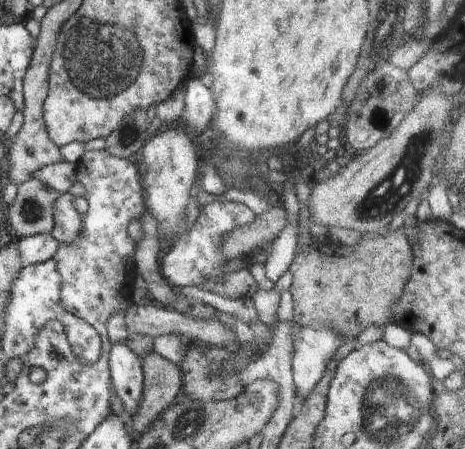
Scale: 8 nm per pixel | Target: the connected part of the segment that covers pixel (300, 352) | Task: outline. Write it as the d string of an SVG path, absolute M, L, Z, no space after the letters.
M294 325L293 358L291 372L293 384L303 402L311 394L315 385L326 371L327 363L334 358L337 349L343 344L336 330L312 330L302 325Z

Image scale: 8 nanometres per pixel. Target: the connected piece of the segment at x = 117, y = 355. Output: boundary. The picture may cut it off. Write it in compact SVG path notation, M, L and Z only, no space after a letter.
M125 343L114 344L109 351L109 372L113 390L133 417L143 392L141 359Z

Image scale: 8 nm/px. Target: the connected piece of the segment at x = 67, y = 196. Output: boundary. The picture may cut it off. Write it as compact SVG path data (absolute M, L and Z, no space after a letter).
M69 192L60 193L53 201L55 224L50 234L59 244L72 243L81 229L82 216L74 209L73 196Z

